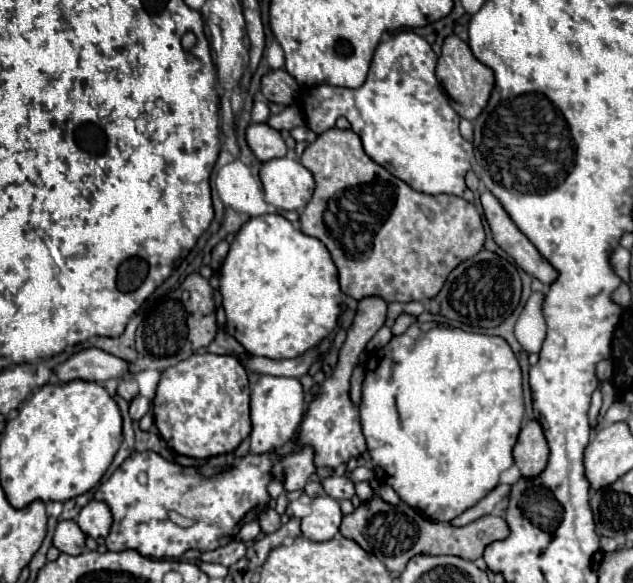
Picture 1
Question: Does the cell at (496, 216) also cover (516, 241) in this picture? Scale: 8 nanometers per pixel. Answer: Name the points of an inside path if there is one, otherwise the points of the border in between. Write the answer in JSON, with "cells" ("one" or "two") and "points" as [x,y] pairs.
{"cells":"one","points":[[503,230]]}

